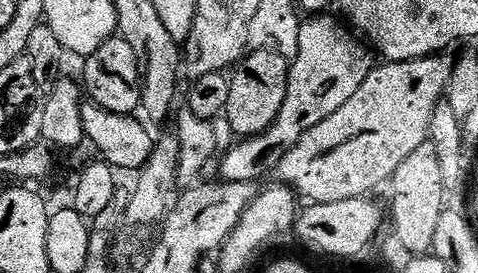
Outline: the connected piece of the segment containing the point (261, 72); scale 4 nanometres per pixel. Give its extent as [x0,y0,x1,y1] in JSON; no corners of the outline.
[224,48,290,138]

